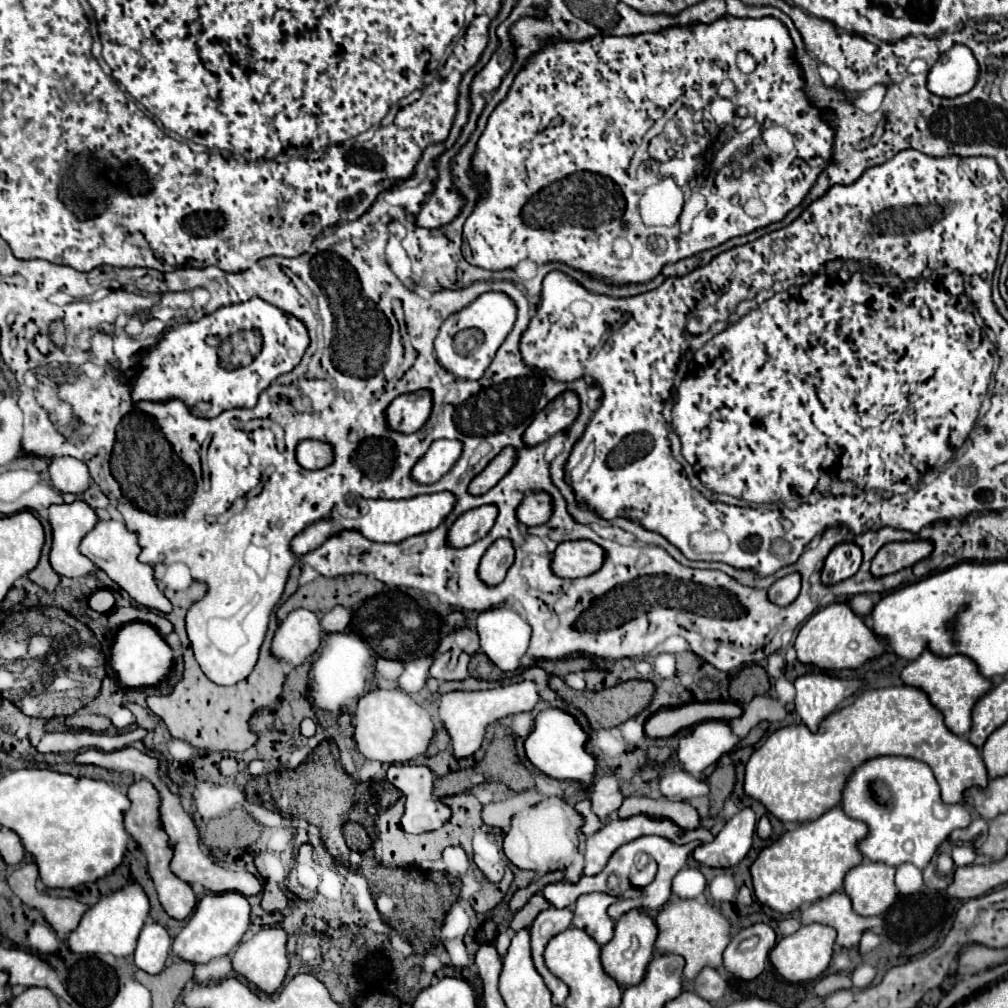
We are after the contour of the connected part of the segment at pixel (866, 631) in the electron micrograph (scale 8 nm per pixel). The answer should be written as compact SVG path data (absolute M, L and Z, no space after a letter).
M832 603L814 615L800 627L794 649L798 655L800 663L816 665L824 671L834 671L834 669L858 669L862 667L868 659L878 657L884 651L884 641L878 639L870 627L864 625L864 621L844 603Z

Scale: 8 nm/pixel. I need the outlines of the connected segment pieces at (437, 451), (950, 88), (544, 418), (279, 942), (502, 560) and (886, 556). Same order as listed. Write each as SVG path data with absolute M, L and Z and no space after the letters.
M438 439L430 445L430 449L424 453L424 457L420 457L420 461L416 461L410 477L422 485L436 483L452 469L452 465L458 461L460 453L462 453L460 441Z
M954 45L938 57L928 73L928 91L938 97L968 93L978 79L980 67L966 45Z
M564 393L550 401L532 421L532 425L524 431L524 445L534 447L548 441L558 431L566 431L574 419L578 417L580 403L574 393Z
M268 927L258 931L252 939L244 941L238 945L234 957L232 957L232 967L236 973L244 975L250 983L254 983L260 991L264 991L266 995L276 993L276 989L282 985L286 971L288 971L288 951L286 951L286 931L278 929L278 927Z
M508 539L494 541L480 559L480 579L486 585L498 585L514 561L514 547Z
M904 541L904 543L888 543L884 545L876 557L872 559L870 573L874 577L884 577L896 573L904 567L910 567L932 553L930 541Z

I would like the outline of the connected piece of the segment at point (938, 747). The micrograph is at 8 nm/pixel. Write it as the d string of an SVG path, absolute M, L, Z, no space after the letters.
M886 687L886 689L866 689L860 693L854 703L834 711L828 715L816 733L810 733L806 725L790 725L774 731L760 749L752 753L744 771L744 791L752 799L758 799L768 813L772 813L778 821L814 821L828 809L840 803L842 789L848 775L862 765L870 757L880 755L904 755L918 761L924 761L934 771L936 783L940 787L940 797L944 803L960 803L964 799L964 791L970 787L986 787L988 773L986 765L978 753L978 749L954 735L946 723L944 715L928 701L928 697L914 687Z

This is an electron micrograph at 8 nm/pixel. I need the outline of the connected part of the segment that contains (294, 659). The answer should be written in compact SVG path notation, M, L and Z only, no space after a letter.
M294 609L278 627L270 653L292 667L302 665L320 645L322 629L320 619L308 609Z

